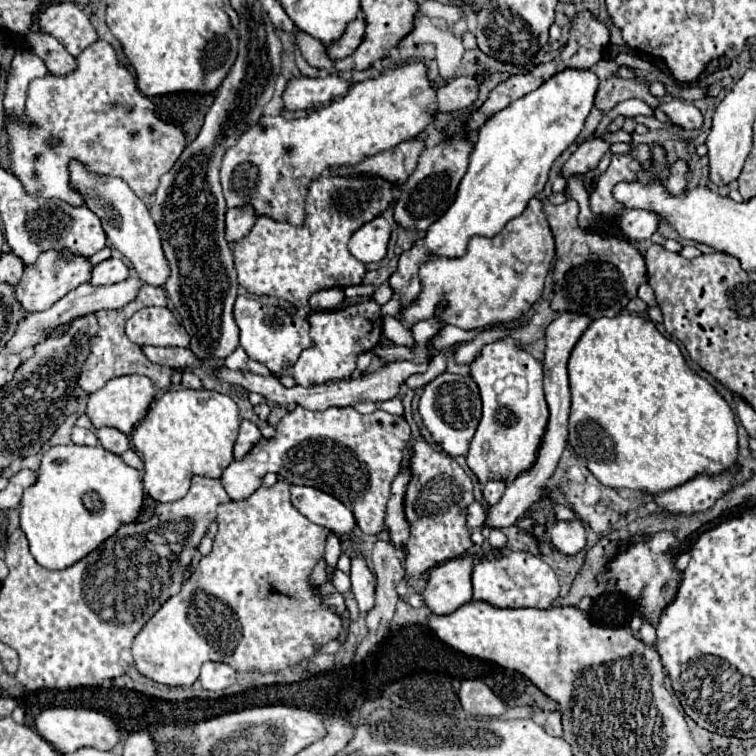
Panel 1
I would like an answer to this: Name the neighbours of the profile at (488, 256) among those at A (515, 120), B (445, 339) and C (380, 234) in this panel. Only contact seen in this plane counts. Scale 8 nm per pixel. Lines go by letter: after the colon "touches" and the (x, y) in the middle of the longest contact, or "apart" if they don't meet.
A: touches (461, 256)
B: touches (466, 329)
C: apart

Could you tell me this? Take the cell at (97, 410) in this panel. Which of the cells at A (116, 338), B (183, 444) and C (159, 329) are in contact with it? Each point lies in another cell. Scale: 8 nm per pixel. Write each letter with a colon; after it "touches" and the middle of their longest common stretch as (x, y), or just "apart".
A: touches (127, 374)
B: touches (139, 422)
C: apart

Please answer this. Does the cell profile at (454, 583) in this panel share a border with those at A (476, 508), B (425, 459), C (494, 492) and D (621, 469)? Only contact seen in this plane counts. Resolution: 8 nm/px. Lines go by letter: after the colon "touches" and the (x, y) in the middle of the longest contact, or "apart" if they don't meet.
A: apart
B: touches (446, 561)
C: apart
D: apart

